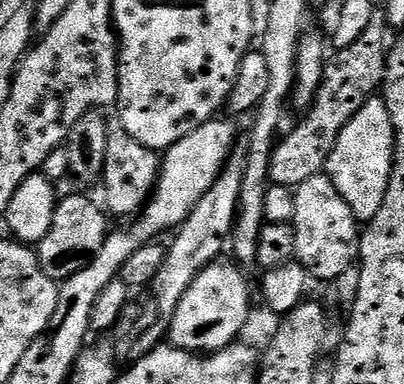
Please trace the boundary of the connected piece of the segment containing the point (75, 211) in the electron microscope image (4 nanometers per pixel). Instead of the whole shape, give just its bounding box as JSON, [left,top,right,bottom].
[38,194,110,284]

